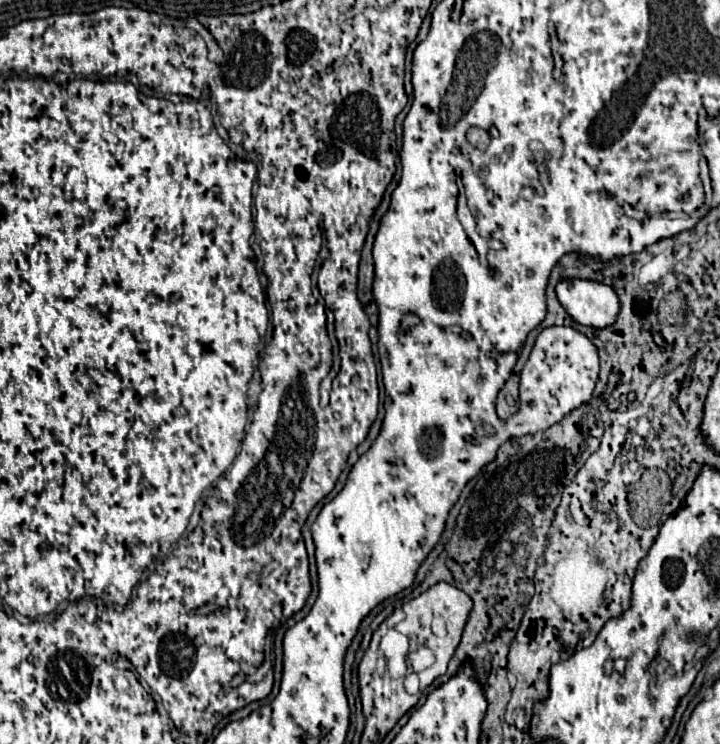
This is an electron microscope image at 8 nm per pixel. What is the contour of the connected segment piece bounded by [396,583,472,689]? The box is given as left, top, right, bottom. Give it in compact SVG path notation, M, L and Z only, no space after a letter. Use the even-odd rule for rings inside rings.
M436 583L436 585L430 587L426 593L422 593L420 597L416 597L416 599L412 599L412 601L406 603L406 619L404 619L400 625L396 625L396 627L398 627L402 633L406 633L406 635L416 633L416 635L418 635L418 643L428 645L428 647L436 653L436 663L434 663L432 667L428 667L428 669L424 669L424 671L418 673L418 677L420 677L420 689L430 687L432 681L434 681L434 677L440 677L440 675L446 673L448 661L452 659L452 655L454 655L454 651L456 651L456 647L458 647L458 643L460 643L460 637L462 637L464 625L466 625L466 621L468 621L470 609L472 609L472 599L470 599L464 591L456 589L456 587L450 585L450 583ZM436 617L442 617L444 623L446 623L446 635L444 635L444 637L434 635L432 629L430 629L430 623L432 623L432 619L436 619Z

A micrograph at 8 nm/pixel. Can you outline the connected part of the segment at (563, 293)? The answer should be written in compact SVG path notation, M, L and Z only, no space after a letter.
M562 281L556 287L556 295L576 323L592 329L614 325L620 313L620 301L614 289L598 281Z

